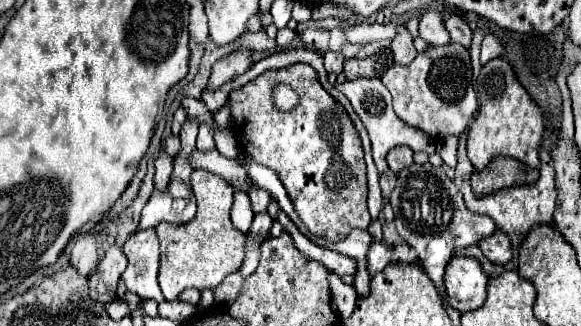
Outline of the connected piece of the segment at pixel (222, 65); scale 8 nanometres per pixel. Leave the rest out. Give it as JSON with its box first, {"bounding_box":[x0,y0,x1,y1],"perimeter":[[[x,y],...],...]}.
{"bounding_box":[208,50,252,88],"perimeter":[[[240,50],[218,60],[212,66],[208,88],[220,88],[220,84],[226,84],[226,80],[234,80],[236,76],[240,76],[250,66],[250,58],[252,54],[248,50]]]}

